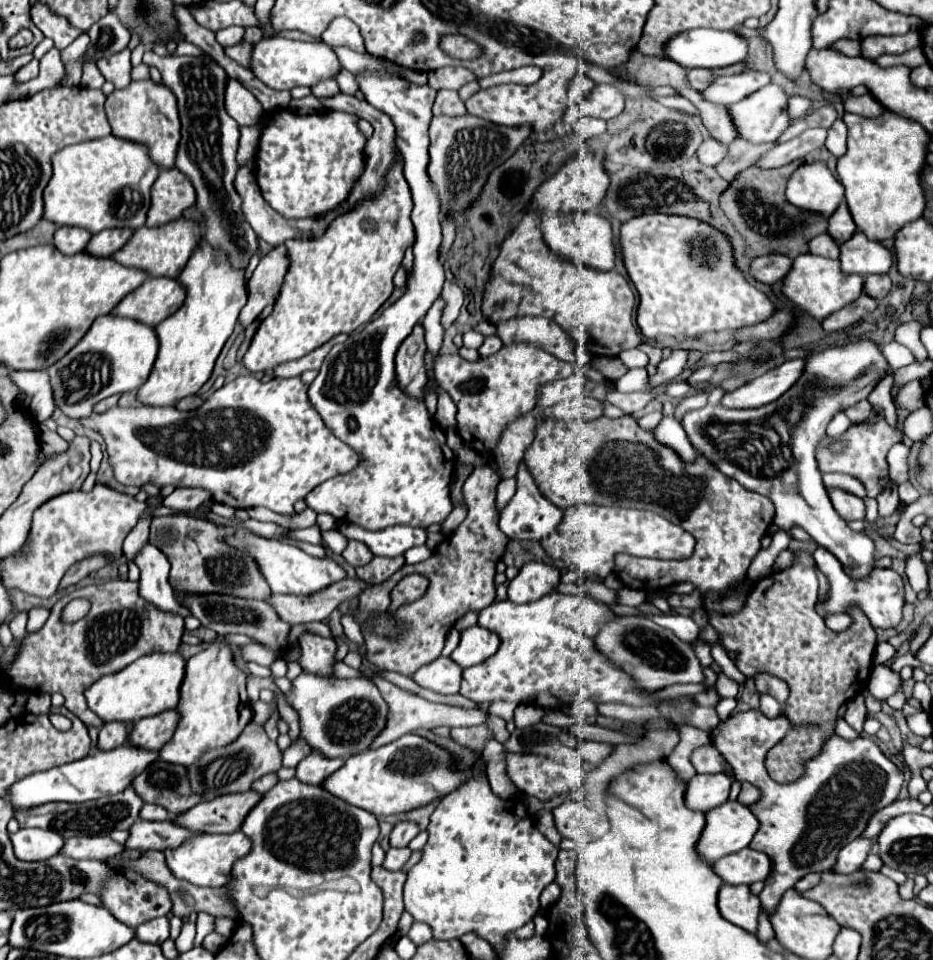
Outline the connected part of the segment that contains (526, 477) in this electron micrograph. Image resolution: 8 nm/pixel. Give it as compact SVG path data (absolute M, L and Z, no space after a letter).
M525 461L519 463L517 471L517 493L513 499L501 509L499 513L499 529L509 537L509 539L519 539L519 541L539 541L541 537L547 537L547 533L555 531L555 525L559 525L563 517L563 511L555 505L551 505L541 491L537 489Z

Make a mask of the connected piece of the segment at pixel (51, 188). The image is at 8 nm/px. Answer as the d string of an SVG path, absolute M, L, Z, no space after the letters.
M107 135L61 149L53 157L53 177L43 193L45 219L59 225L83 225L91 233L113 227L139 229L151 205L151 185L159 165L149 157L147 145Z

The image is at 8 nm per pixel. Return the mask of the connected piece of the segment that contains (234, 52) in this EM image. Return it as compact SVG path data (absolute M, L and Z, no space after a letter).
M241 41L237 45L225 47L225 53L227 53L227 57L231 57L231 59L239 61L243 67L247 67L247 57L251 57L251 43Z

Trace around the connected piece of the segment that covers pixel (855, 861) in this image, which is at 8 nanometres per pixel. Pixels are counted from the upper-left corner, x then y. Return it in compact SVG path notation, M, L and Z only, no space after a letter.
M857 837L855 841L851 841L849 845L845 845L839 853L839 861L835 863L835 867L831 871L835 873L853 873L855 869L859 869L865 861L865 857L871 851L871 845L875 841L873 839L865 839L865 837Z

